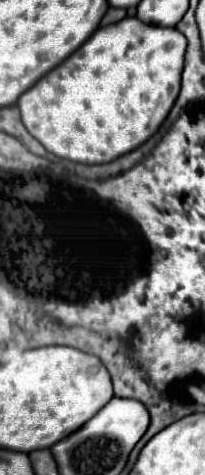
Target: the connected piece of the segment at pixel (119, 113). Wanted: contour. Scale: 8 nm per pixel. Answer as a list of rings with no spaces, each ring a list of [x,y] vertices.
[[[124,18],[98,28],[68,60],[50,70],[18,98],[22,124],[54,156],[82,164],[104,164],[144,144],[166,120],[178,92],[186,38],[176,28],[160,28]]]

